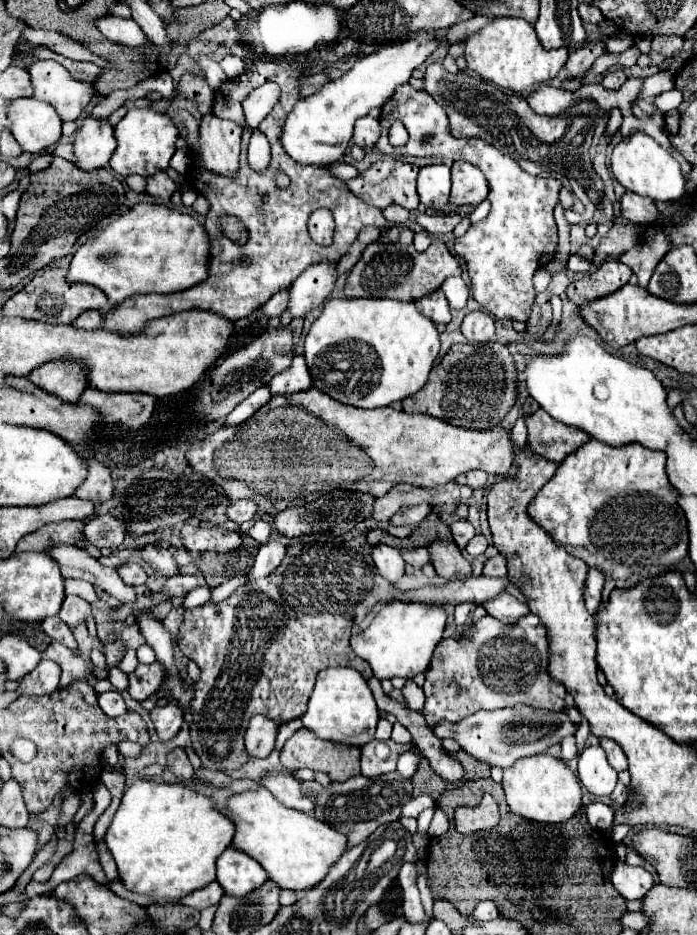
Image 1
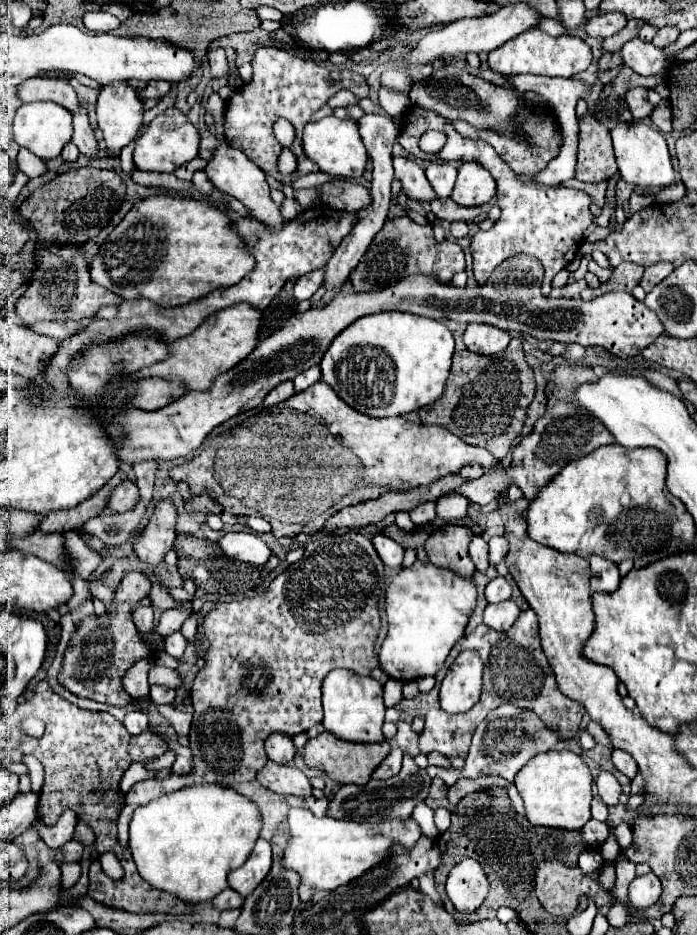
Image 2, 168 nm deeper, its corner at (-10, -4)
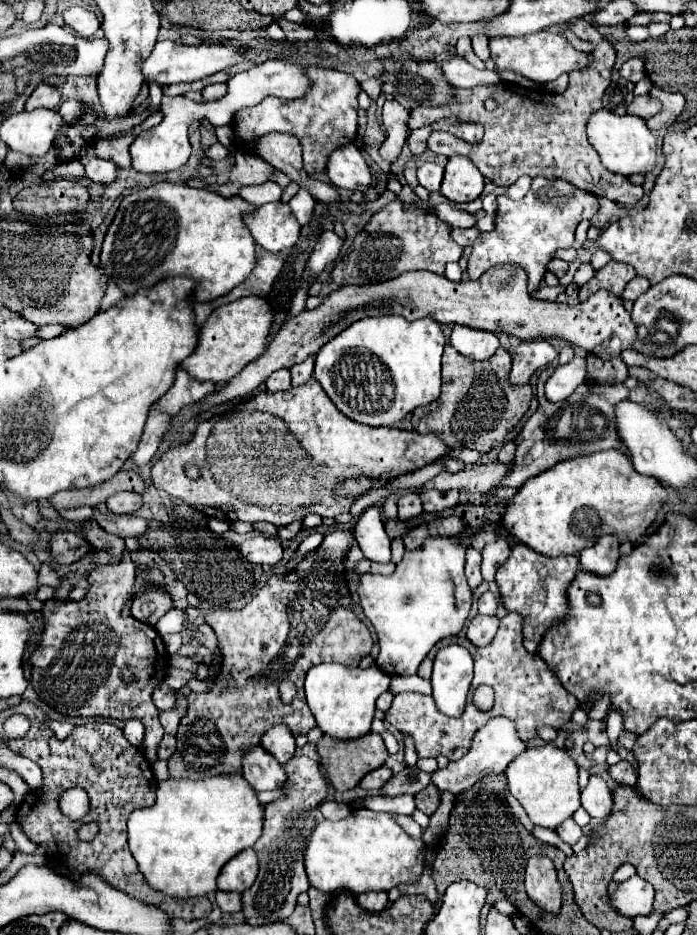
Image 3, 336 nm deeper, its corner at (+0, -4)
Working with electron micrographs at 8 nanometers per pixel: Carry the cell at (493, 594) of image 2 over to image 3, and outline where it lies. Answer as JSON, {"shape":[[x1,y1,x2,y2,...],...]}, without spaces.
{"shape":[[485,591,479,597,479,613,483,613,483,615,495,615,497,607,499,607,499,599,491,591]]}

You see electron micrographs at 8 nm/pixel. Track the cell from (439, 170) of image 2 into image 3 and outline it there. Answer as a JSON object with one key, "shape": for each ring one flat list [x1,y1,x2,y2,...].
{"shape":[[423,163,417,169,419,185,423,185,427,191,439,191,443,181,443,167,437,163]]}

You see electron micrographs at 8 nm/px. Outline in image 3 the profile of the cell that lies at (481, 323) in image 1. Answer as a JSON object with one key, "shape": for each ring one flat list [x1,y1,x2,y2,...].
{"shape":[[455,325,451,333,451,345,469,359,489,359,495,355,499,347,499,339,495,333,471,329,465,325]]}

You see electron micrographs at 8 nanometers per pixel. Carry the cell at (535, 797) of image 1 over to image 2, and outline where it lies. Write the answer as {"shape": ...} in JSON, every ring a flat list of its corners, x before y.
{"shape":[[551,749,535,755,535,759,531,759,531,763,527,763,527,767,519,771,519,775,515,775,513,783,525,803,527,819,533,825,577,831,591,819,589,803,593,797,593,775,587,763,571,749]]}

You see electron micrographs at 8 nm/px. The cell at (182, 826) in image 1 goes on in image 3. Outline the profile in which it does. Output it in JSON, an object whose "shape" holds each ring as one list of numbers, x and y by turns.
{"shape":[[239,775,207,777,207,779,167,779,157,787,157,801,151,807,135,809,127,821,129,849,145,875,145,881,169,897,201,897,217,889,221,867,261,837,263,811,255,791]]}

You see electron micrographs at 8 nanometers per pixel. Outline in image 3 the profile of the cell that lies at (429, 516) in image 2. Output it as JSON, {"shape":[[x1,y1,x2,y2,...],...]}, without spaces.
{"shape":[[405,493,403,497,399,497,397,505,399,505,399,519,401,519,401,521,413,519,413,517,417,517,417,515,423,513,421,499,419,499,417,493]]}

